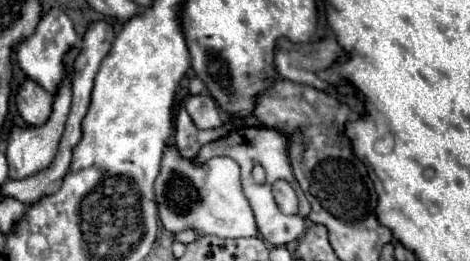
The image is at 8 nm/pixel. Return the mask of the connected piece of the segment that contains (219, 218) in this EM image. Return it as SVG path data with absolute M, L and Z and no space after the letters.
M167 147L161 161L161 173L155 181L155 195L161 223L171 233L193 227L201 235L215 235L221 239L259 235L249 201L241 191L239 165L229 157L213 157L203 167L193 167L191 159L183 159L177 153L177 147Z

